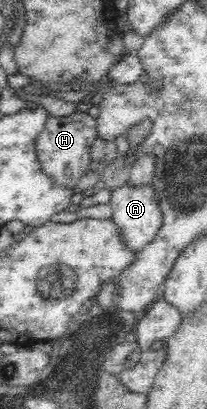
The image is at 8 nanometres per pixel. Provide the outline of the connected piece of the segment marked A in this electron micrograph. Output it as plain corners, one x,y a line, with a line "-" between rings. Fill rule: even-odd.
126,183
111,192
109,204
112,208
109,219
118,227
121,243
130,252
137,253
154,240
162,215
151,184
132,188

